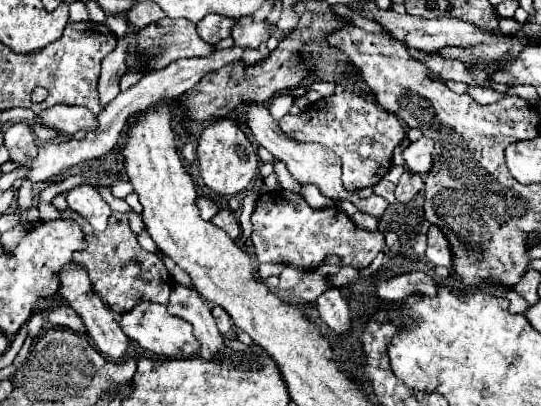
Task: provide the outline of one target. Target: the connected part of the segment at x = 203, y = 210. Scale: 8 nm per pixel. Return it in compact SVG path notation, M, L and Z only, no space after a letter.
M198 196L196 204L200 210L201 217L206 221L210 221L210 218L218 213L216 202L208 197Z

